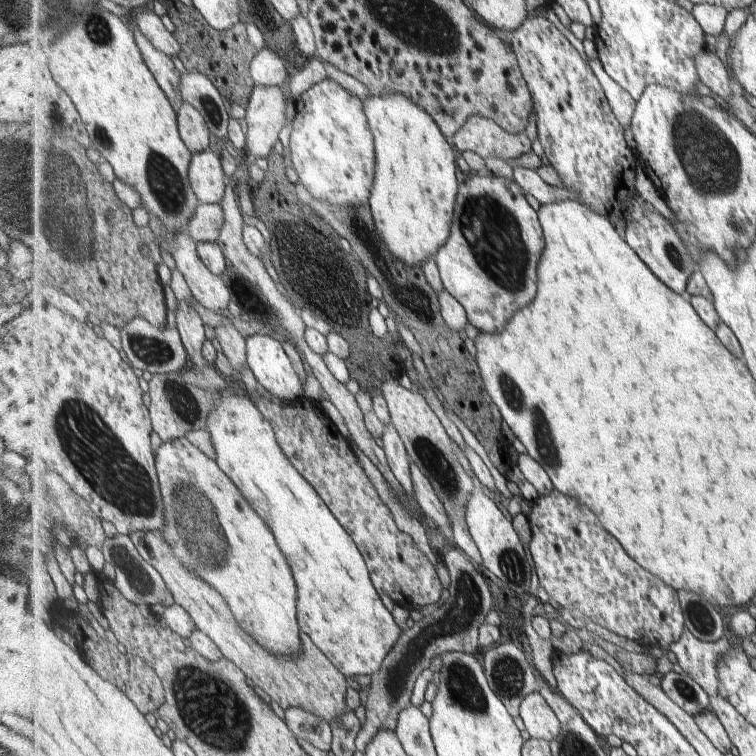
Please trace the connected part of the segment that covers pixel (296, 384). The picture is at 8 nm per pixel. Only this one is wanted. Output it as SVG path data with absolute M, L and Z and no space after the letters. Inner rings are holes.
M265 334L246 337L247 362L257 382L287 406L303 398L303 386L281 342Z

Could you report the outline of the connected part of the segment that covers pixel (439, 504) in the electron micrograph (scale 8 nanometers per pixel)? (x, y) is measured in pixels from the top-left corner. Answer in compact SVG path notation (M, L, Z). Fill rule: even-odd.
M411 460L412 480L415 486L415 496L422 508L423 516L429 516L432 522L443 532L449 545L453 545L453 526L447 516L444 502L435 490L431 481L423 474L423 470Z

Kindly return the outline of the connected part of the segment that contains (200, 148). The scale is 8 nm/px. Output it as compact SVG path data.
M183 102L177 108L178 126L183 142L190 147L191 152L199 153L212 148L211 128L207 126L206 118L201 111L189 102Z

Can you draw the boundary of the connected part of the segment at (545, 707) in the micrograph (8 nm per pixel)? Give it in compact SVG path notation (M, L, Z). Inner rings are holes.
M539 690L523 700L521 718L533 738L553 742L561 734L562 723L558 714Z

